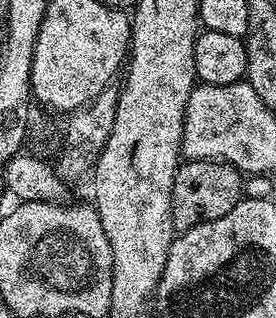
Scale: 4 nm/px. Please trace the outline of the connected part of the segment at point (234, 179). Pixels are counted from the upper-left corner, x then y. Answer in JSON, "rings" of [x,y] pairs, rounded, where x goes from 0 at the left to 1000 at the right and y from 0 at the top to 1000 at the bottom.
{"rings":[[[674,503],[649,519],[623,579],[623,692],[634,726],[692,723],[743,698],[826,679],[884,619],[884,550],[855,525],[786,503]]]}

